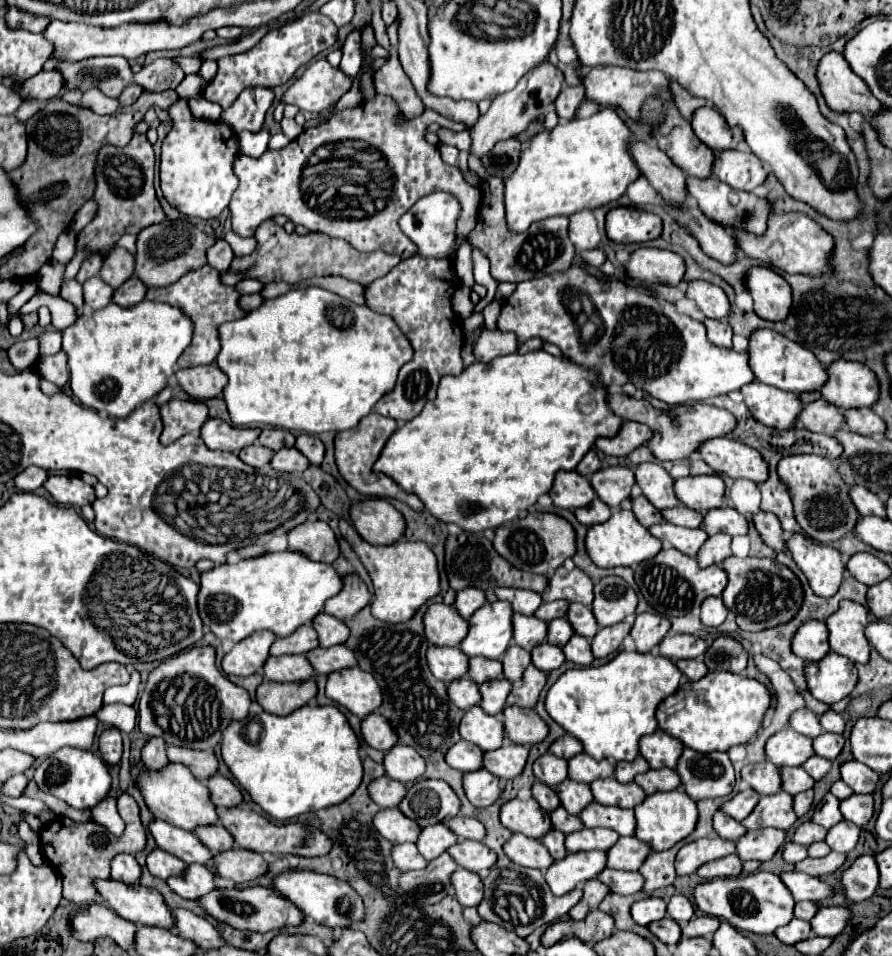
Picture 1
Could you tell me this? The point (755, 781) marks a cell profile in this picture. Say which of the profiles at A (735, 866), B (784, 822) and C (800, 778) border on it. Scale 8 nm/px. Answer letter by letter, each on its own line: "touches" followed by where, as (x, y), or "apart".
A: apart
B: touches (771, 794)
C: touches (781, 778)

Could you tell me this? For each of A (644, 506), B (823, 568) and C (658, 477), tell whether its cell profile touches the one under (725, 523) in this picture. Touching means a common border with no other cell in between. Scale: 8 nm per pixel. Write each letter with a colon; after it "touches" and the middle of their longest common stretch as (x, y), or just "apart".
A: apart
B: apart
C: apart

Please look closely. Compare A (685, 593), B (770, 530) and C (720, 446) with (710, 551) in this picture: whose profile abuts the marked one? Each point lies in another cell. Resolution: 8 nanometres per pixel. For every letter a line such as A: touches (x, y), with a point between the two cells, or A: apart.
A: touches (706, 566)
B: apart
C: apart

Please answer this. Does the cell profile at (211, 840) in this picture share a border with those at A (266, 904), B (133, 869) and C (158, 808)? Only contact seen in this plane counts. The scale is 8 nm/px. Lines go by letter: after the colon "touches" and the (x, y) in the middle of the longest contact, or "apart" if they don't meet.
A: apart
B: apart
C: touches (206, 825)

